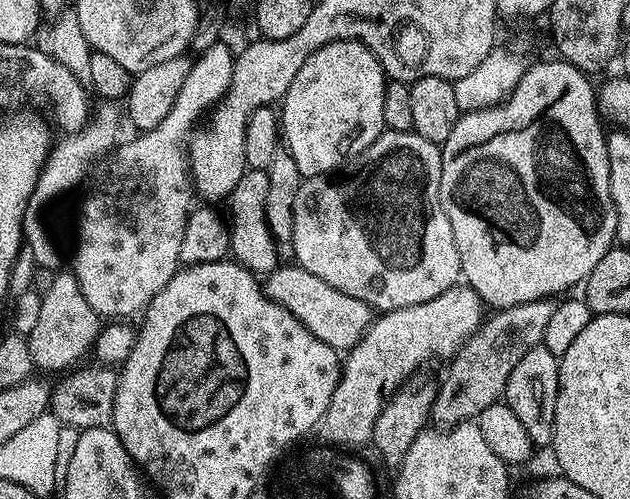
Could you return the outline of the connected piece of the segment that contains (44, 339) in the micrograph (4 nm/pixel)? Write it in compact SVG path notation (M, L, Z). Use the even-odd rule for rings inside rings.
M68 270L57 271L50 286L43 289L38 322L33 332L26 336L33 365L39 371L41 368L44 372L60 373L79 365L79 360L95 349L101 327L102 317L92 309L90 302L86 302L86 298L82 298L76 277Z

